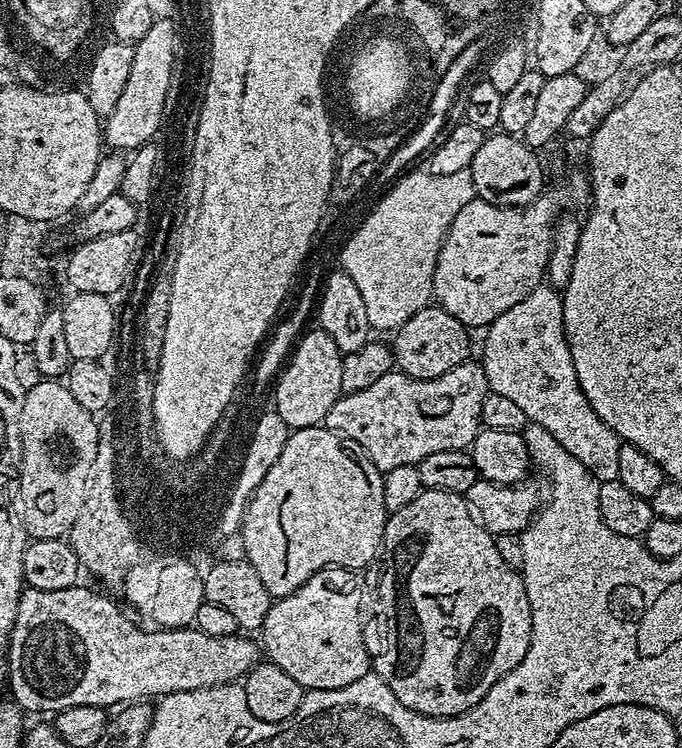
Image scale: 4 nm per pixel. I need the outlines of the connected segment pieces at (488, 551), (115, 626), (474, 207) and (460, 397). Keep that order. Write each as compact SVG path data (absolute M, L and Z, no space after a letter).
M426 488L418 494L418 498L414 498L414 502L409 502L407 506L402 506L402 510L391 513L380 543L379 564L380 573L377 574L376 580L370 581L369 584L367 581L366 584L367 603L369 600L370 603L376 604L376 612L384 623L384 633L380 636L380 649L377 652L375 649L370 660L370 668L382 678L382 682L386 682L386 686L390 686L390 690L394 690L394 698L398 698L402 706L423 716L457 716L475 708L478 702L482 702L482 698L486 698L494 682L510 674L510 670L514 670L514 666L518 666L518 662L526 658L532 633L532 615L530 602L526 598L524 577L517 569L506 566L506 562L502 562L502 554L498 554L496 537L491 532L482 530L482 526L478 526L478 522L470 518L470 510L466 510L466 502L461 493Z
M77 586L75 588L67 588L66 590L38 590L37 588L25 587L24 592L20 596L18 602L18 618L14 622L14 630L10 641L10 649L12 648L12 661L8 664L8 684L12 687L10 692L11 699L15 700L25 713L32 712L49 712L55 714L66 710L70 706L98 706L105 710L111 709L111 704L115 706L123 706L129 702L139 701L141 698L159 698L161 696L169 696L175 692L185 692L186 690L198 690L199 688L214 688L219 684L231 684L239 681L247 676L249 670L255 664L261 663L262 652L252 640L247 640L247 635L237 634L235 636L227 636L226 638L210 638L210 634L202 634L194 626L182 628L170 628L167 630L152 630L147 632L144 628L139 628L130 617L124 616L124 612L110 600L109 595L103 594L99 596L96 592L91 592L88 588Z
M545 190L541 192L540 198L535 200L530 206L523 208L498 208L493 206L490 202L486 202L482 199L472 200L466 206L462 206L462 210L458 210L458 214L454 218L454 222L448 228L448 232L444 235L444 242L441 247L438 258L436 259L436 278L434 281L434 300L437 305L442 306L448 312L454 314L454 318L463 320L466 322L469 329L475 330L475 328L483 329L486 322L492 321L494 318L498 318L500 312L510 310L510 306L514 306L514 302L522 302L522 298L526 294L530 294L532 288L537 288L542 282L542 274L547 273L548 270L548 249L550 247L550 233L552 230L552 223L556 221L558 210L556 208L562 207L564 204L564 196L560 192L551 192L551 190Z
M472 363L459 364L454 370L446 370L446 374L429 380L415 380L404 372L391 370L364 390L341 394L334 406L330 406L323 427L354 441L382 474L394 470L394 466L418 465L426 454L438 454L438 450L471 449L482 427L482 402L489 393L483 367Z

